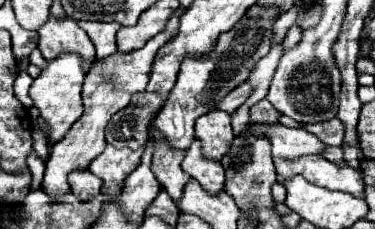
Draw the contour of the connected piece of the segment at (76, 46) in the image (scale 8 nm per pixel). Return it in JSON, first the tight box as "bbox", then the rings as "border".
{"bbox":[39,18,95,72],"border":[[[49,18],[47,24],[39,28],[39,50],[45,60],[55,60],[55,56],[61,56],[63,52],[75,52],[81,56],[87,72],[95,62],[95,48],[89,36],[71,18]]]}

